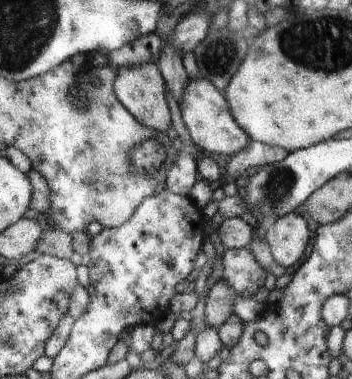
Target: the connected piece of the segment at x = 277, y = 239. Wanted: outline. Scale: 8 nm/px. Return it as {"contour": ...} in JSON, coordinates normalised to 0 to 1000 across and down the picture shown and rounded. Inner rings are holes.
{"contour":[[[821,559],[759,594],[753,625],[781,691],[821,715],[861,681],[884,633],[866,580],[838,559]]]}

